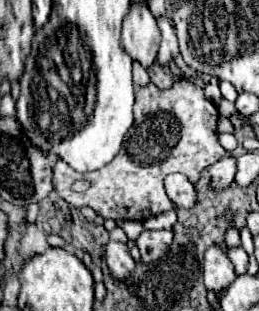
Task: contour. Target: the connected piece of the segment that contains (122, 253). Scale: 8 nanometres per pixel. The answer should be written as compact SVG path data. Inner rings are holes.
M111 240L107 244L107 250L105 250L105 260L107 260L107 266L109 266L109 272L115 280L127 280L133 270L135 270L135 262L129 254L129 248L121 242L115 242Z

